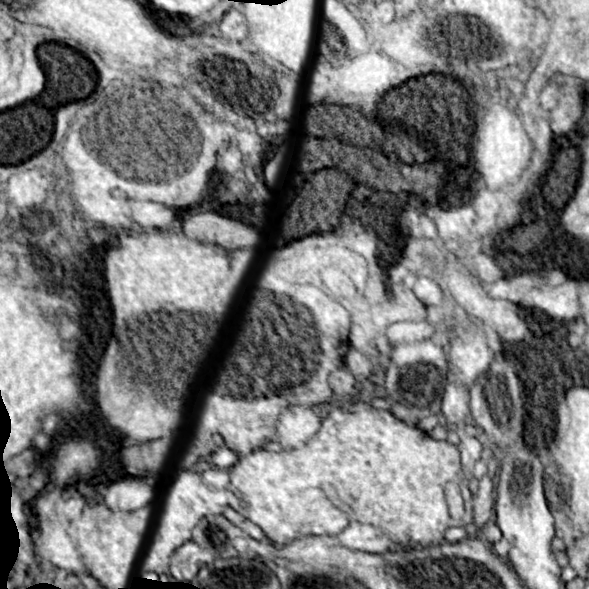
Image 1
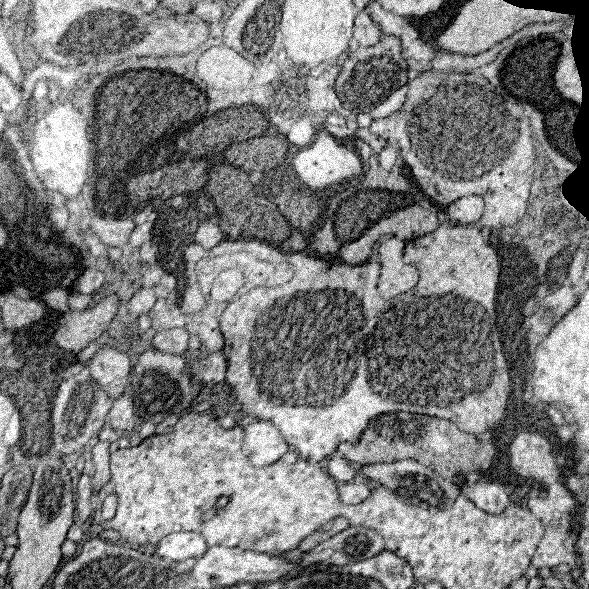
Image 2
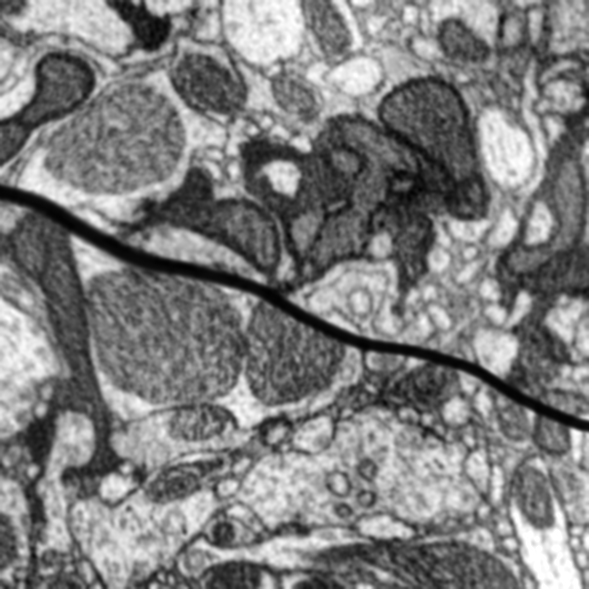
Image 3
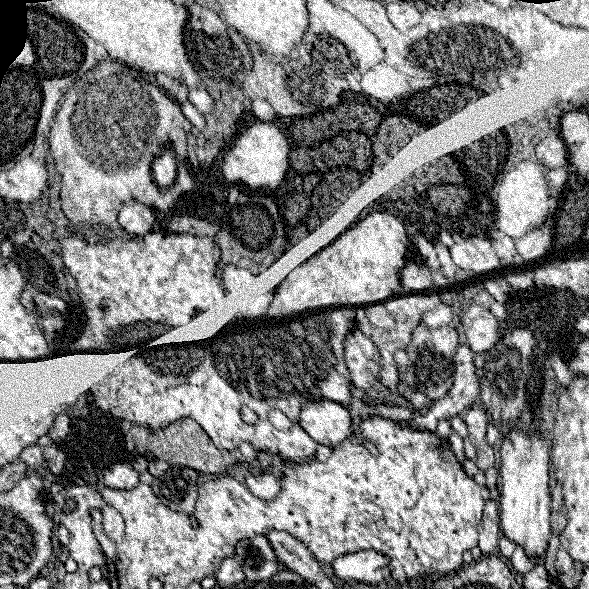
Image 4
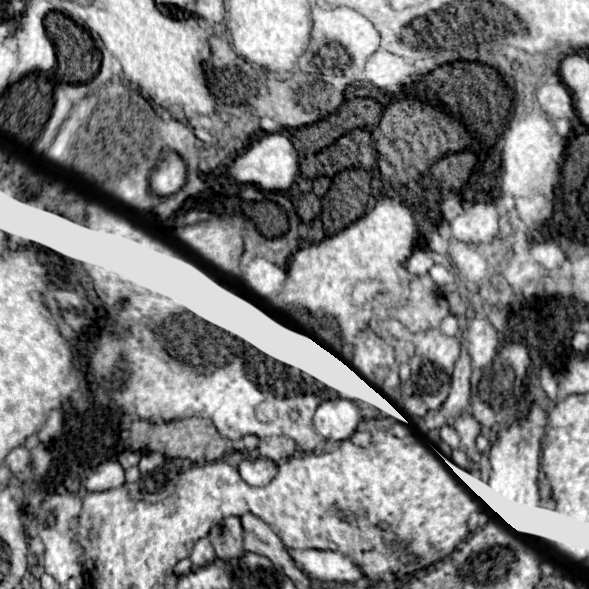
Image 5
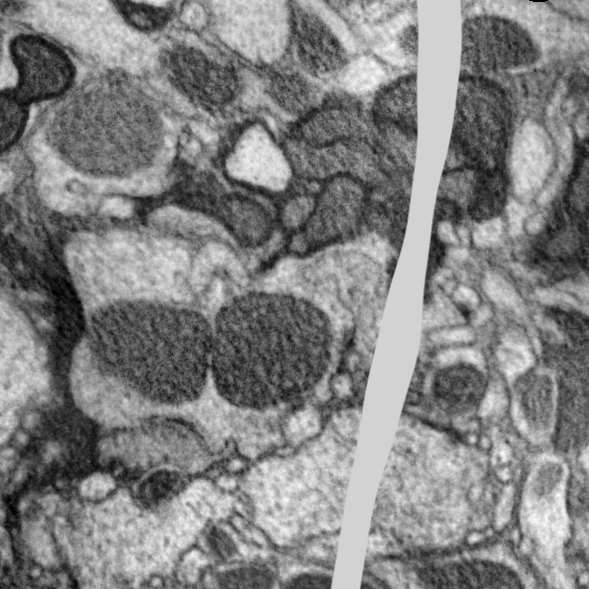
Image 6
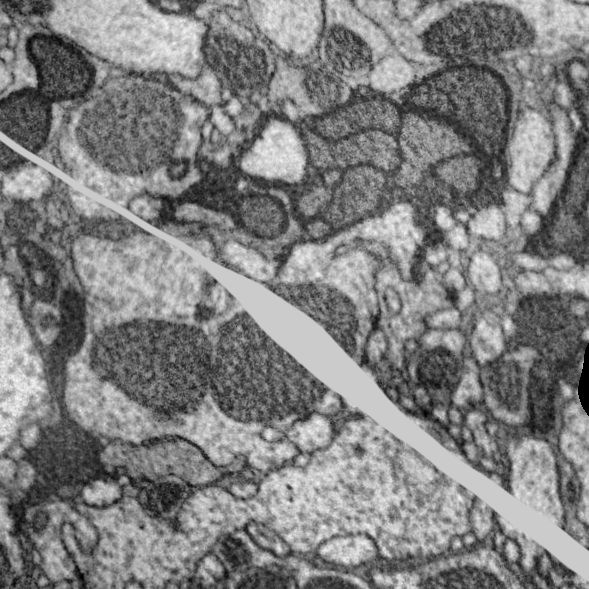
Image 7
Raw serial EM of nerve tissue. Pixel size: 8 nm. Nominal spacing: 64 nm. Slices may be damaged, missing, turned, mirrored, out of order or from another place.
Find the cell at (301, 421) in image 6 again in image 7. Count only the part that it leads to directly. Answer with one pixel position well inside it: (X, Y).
(315, 432)

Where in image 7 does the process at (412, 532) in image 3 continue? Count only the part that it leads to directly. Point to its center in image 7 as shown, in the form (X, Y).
(346, 552)

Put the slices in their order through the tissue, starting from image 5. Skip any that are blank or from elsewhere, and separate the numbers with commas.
5, 4, 7, 6, 1, 2, 3

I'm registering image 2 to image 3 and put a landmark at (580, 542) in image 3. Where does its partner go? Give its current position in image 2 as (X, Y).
(3, 549)

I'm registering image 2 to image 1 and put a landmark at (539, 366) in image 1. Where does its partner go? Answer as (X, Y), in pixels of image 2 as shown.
(42, 373)

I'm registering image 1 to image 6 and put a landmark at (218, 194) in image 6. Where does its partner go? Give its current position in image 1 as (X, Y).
(257, 204)

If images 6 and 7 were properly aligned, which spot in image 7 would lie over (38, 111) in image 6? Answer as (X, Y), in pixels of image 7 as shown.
(61, 111)

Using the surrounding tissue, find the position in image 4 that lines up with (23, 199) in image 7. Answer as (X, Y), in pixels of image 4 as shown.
(10, 202)

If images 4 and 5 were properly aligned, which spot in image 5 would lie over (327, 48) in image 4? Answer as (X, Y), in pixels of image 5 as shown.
(324, 50)

